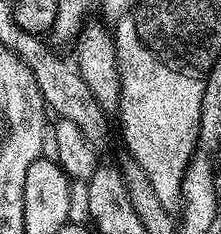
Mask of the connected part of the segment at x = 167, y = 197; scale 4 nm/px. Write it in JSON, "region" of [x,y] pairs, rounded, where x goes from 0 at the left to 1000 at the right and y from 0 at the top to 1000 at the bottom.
{"region":[[[566,68],[520,81],[516,158],[525,167],[525,252],[534,256],[534,325],[543,329],[543,556],[579,641],[597,654],[593,688],[661,735],[661,769],[679,769],[679,803],[697,803],[697,838],[747,889],[778,889],[810,868],[824,752],[851,714],[851,688],[891,654],[887,585],[905,526],[905,449],[914,427],[869,427],[869,346],[891,321],[869,308],[801,299],[719,248],[643,171],[615,132],[615,81]]]}

